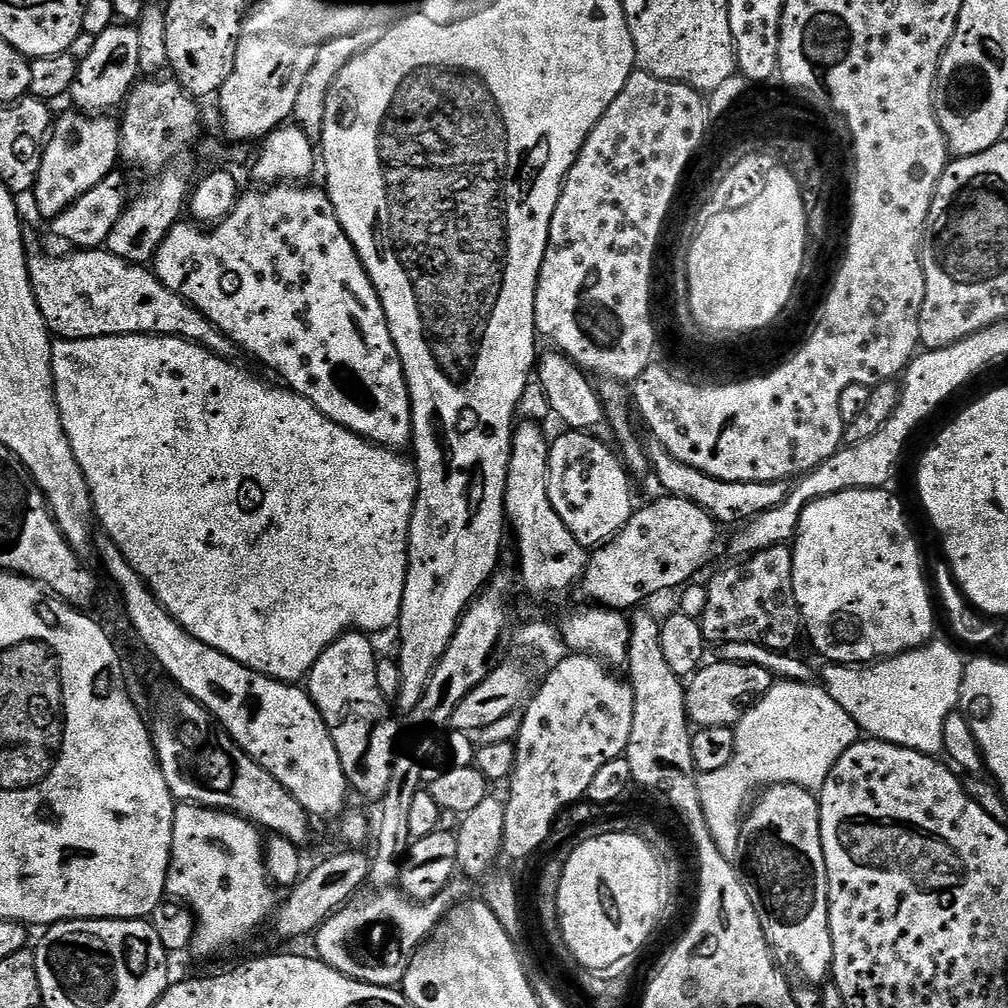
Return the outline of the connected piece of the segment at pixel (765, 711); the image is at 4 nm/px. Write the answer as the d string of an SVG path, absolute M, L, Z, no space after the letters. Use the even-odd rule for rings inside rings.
M773 683L769 692L749 708L742 726L736 728L734 758L730 758L722 770L702 772L698 776L698 798L702 798L706 826L712 829L714 846L718 846L722 858L730 861L737 859L736 852L738 856L742 848L740 835L744 829L744 818L749 811L750 801L757 793L773 784L796 784L799 788L819 790L830 770L834 770L838 758L842 758L850 746L858 743L861 736L854 718L850 718L850 714L846 714L846 710L842 710L842 706L838 706L838 702L834 702L834 698L830 698L830 694L819 683Z

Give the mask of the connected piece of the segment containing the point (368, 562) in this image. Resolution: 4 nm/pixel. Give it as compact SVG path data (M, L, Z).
M103 336L102 338L90 338L89 340L61 340L57 339L52 345L52 377L56 383L56 401L58 410L62 418L62 426L66 430L66 438L74 450L74 458L78 458L78 466L90 486L92 495L92 507L95 517L98 519L103 533L122 550L122 554L138 570L138 574L150 586L150 590L158 598L158 602L183 626L198 642L206 642L206 646L214 646L214 650L222 650L234 662L242 662L255 672L261 672L264 676L269 676L272 680L282 680L285 682L300 682L307 677L308 672L318 662L318 658L325 652L337 638L345 632L356 629L365 634L380 632L383 628L388 628L397 623L400 618L400 607L404 597L404 587L406 586L406 574L408 573L408 531L412 521L412 511L416 505L416 492L420 489L420 483L416 477L416 465L411 459L408 460L399 451L391 448L381 448L370 440L363 440L358 434L354 434L348 428L344 428L338 422L326 418L313 404L304 396L299 396L296 392L287 387L271 388L264 380L259 380L256 376L251 376L244 368L232 364L231 359L215 356L213 352L208 352L200 344L191 344L181 336Z

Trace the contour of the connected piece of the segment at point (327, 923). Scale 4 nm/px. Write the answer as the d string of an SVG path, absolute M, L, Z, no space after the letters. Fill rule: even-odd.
M453 882L443 888L437 896L423 902L411 900L410 897L404 895L403 891L397 890L395 887L384 891L373 891L369 895L365 900L357 899L355 902L344 904L324 921L314 936L316 939L314 952L325 964L346 974L352 980L366 982L370 986L396 988L404 983L404 975L410 966L412 955L432 935L432 931L440 925L444 915L452 909L452 905L465 899L466 893L459 882Z

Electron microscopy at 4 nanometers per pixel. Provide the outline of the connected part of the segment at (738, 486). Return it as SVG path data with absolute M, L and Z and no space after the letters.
M654 438L649 439L646 444L648 450L648 463L651 471L656 471L656 480L665 489L667 495L677 496L683 500L694 502L702 510L712 515L717 525L736 524L743 526L753 520L760 512L774 510L785 500L790 491L789 481L778 482L726 482L722 478L714 478L702 470L694 470L694 466L686 466L666 450Z

